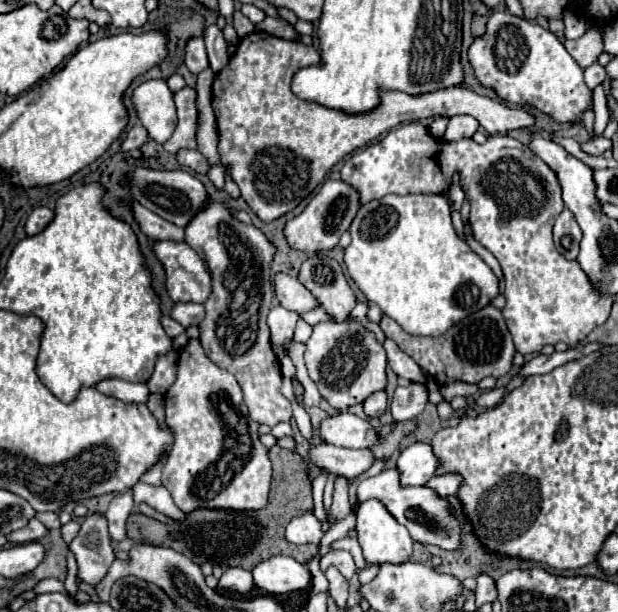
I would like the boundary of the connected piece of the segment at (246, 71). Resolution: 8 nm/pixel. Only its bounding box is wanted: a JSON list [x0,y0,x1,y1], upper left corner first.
[213,31,535,223]

